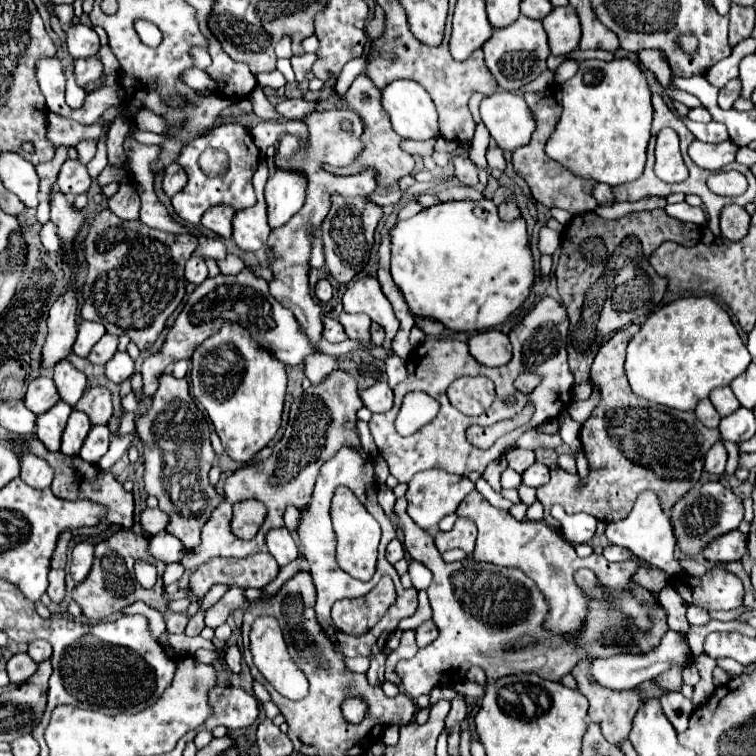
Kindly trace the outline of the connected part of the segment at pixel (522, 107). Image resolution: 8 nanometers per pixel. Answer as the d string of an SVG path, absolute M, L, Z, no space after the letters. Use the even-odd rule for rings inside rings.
M509 91L483 99L481 121L489 129L495 143L509 153L525 147L537 129L527 101L521 95L513 95Z

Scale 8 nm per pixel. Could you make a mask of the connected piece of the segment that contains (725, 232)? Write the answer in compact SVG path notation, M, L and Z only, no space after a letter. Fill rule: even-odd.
M727 205L727 209L721 213L721 235L731 241L743 239L749 229L749 219L749 213L739 209L739 205Z

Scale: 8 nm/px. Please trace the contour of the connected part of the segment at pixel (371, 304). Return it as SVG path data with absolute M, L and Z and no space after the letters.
M363 277L349 285L343 295L345 313L365 313L371 321L379 323L385 329L386 337L382 346L391 349L391 342L399 329L399 321L393 315L391 303L381 291L381 285L375 277Z

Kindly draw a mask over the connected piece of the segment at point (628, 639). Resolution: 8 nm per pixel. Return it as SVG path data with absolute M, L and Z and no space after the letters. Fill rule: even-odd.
M405 497L397 499L395 513L403 523L405 549L413 559L423 561L423 565L433 573L433 583L427 587L427 595L433 609L433 621L439 629L439 637L431 645L419 649L413 658L402 660L397 665L403 689L413 701L423 693L429 693L437 685L457 683L465 677L467 669L475 665L485 671L487 681L497 681L499 677L513 673L535 673L543 679L559 681L585 655L609 657L611 651L617 653L623 649L647 651L653 649L669 629L665 621L667 613L661 605L655 605L655 609L651 609L651 631L647 635L639 635L635 625L627 623L627 619L623 619L619 611L607 609L607 603L601 601L603 597L591 597L591 617L587 617L587 629L583 629L583 633L579 633L579 637L573 637L571 641L563 641L563 637L551 637L551 633L543 633L543 619L547 615L545 597L527 575L523 575L519 569L495 567L491 563L481 563L479 567L479 563L471 559L445 563L433 535L419 529L405 509ZM523 635L535 635L537 645L531 649L519 649L517 653L501 651L503 645Z

